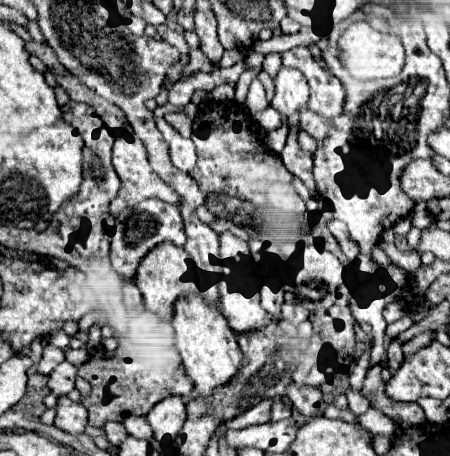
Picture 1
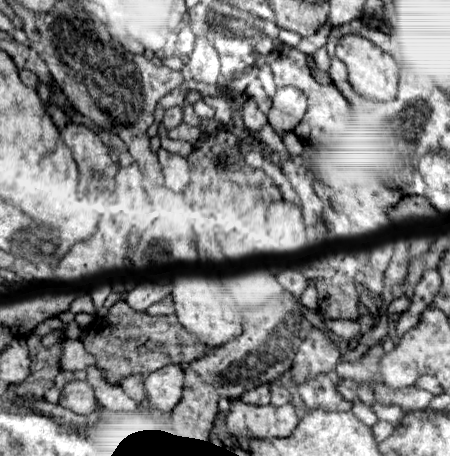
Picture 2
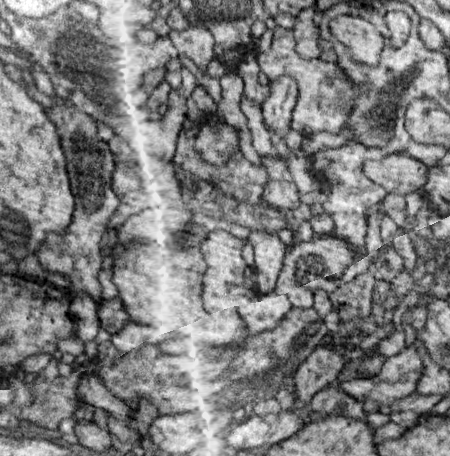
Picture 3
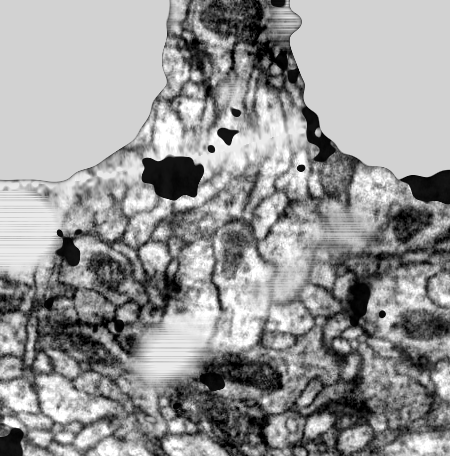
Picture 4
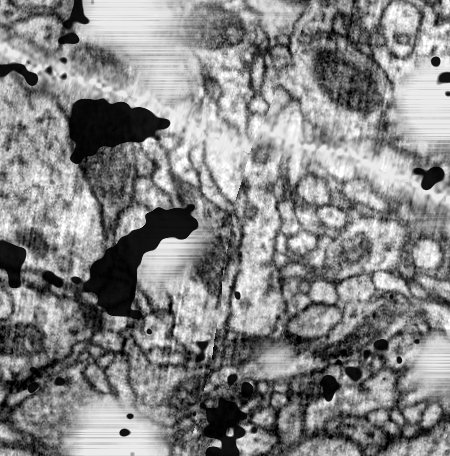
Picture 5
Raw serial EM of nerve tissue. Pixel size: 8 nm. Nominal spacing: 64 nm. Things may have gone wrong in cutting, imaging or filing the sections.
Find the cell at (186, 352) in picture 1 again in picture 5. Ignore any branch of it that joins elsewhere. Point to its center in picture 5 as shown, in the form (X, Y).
(200, 294)

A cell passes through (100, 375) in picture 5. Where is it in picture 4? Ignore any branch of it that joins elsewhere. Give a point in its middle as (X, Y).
(350, 365)

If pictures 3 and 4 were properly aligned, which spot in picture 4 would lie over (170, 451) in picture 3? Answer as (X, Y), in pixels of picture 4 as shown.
(281, 445)

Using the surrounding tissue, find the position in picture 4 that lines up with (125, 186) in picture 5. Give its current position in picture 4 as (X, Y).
(317, 169)

